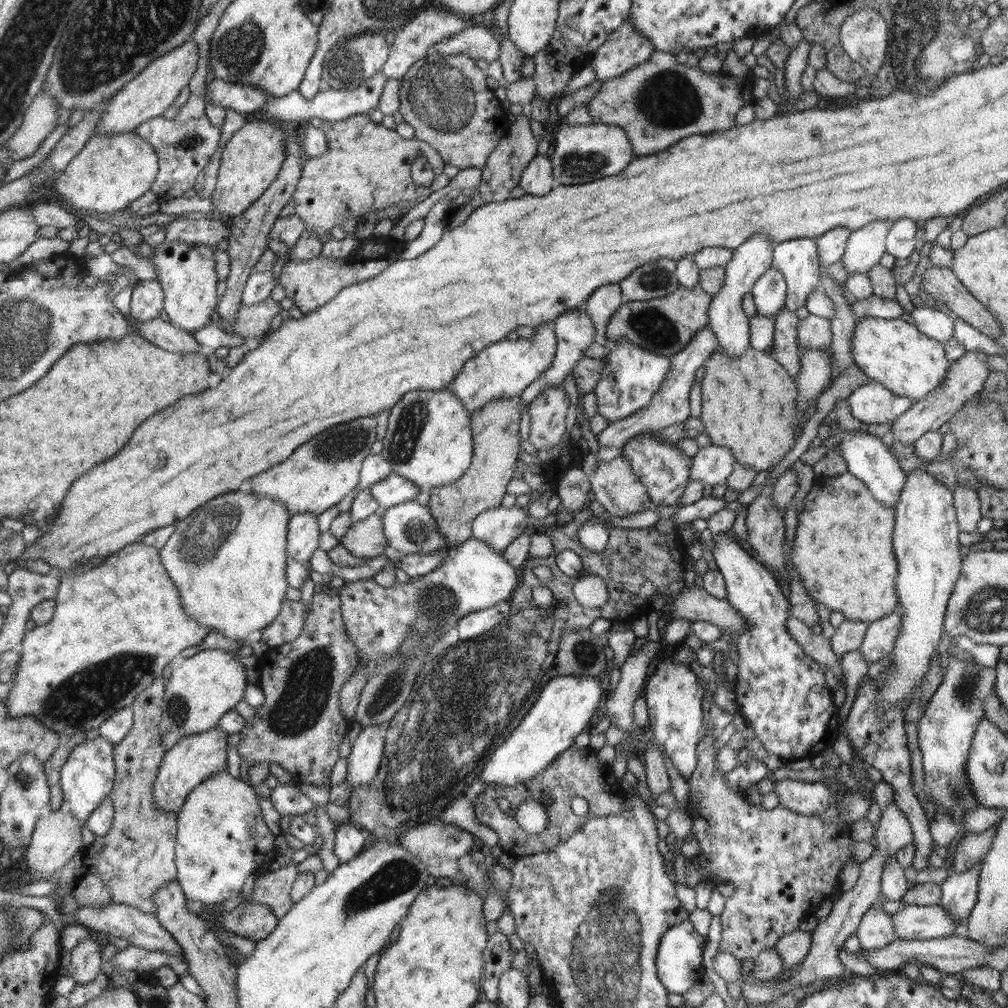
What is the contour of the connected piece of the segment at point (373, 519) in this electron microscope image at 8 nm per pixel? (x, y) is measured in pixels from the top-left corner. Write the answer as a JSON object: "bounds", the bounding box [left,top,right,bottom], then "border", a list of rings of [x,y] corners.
{"bounds":[339,512,387,558],"border":[[[381,512],[353,522],[339,540],[340,546],[358,558],[374,558],[383,554],[387,540],[381,525]]]}

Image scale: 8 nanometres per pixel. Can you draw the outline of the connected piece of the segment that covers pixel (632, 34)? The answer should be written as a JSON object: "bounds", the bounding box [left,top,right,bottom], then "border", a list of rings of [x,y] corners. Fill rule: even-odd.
{"bounds":[590,21,655,84],"border":[[[629,21],[610,32],[604,44],[591,55],[590,63],[602,84],[645,63],[655,51],[649,38],[642,36]]]}

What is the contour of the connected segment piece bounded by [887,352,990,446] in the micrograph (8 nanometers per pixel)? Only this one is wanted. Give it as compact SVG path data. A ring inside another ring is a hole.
M967 352L962 357L954 360L948 367L944 382L932 392L929 392L922 400L912 403L912 406L898 418L891 420L890 436L887 440L902 442L906 446L916 443L920 436L929 431L938 431L942 424L956 414L962 405L981 392L984 381L989 375L987 354L983 352Z

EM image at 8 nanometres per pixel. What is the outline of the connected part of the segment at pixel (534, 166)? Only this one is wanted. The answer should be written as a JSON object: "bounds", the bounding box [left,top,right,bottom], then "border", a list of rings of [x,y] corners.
{"bounds":[520,155,554,196],"border":[[[536,155],[526,165],[521,179],[520,188],[523,188],[528,195],[544,196],[553,187],[554,175],[553,166],[549,155]]]}

